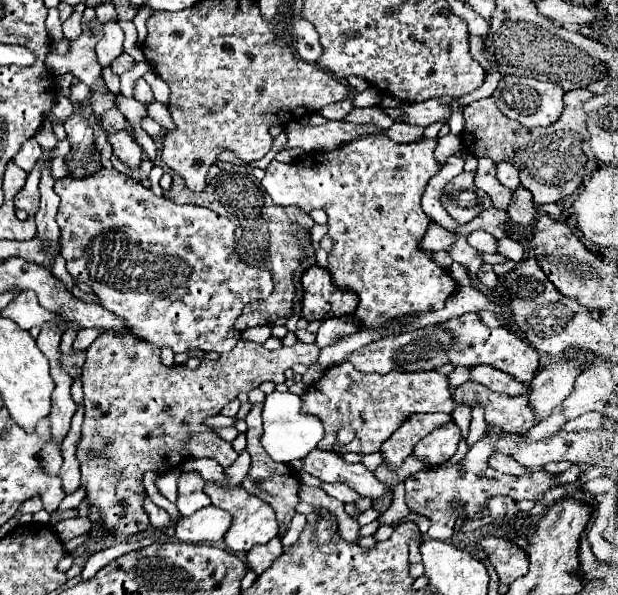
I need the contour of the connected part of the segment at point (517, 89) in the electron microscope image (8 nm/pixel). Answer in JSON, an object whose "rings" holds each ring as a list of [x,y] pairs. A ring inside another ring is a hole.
{"rings":[[[501,77],[495,93],[491,95],[497,101],[499,111],[509,117],[519,121],[525,127],[545,127],[551,125],[559,119],[563,111],[563,89],[553,83],[539,83],[537,79],[527,79],[527,77]]]}

